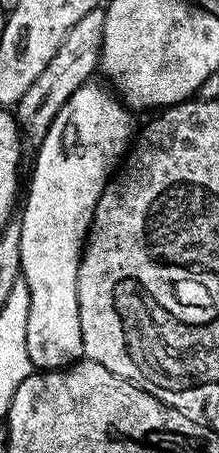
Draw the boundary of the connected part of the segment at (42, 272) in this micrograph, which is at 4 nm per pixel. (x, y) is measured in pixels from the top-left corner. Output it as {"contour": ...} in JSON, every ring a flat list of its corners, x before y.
{"contour":[[87,81,79,89,75,89,71,97,67,97,63,109,55,113,55,121,51,121,43,141,36,144,37,160,33,163,29,192,26,195,24,192,23,206,19,211,21,224,19,257,20,278,25,280,29,290,27,357,31,357,34,368,41,371,60,371,61,368,77,362,85,354,83,331,79,329,77,296,77,274,81,264,81,252,85,249,89,227,93,224,95,205,134,142,133,115,134,112,126,107,108,86,100,87,97,81]]}

